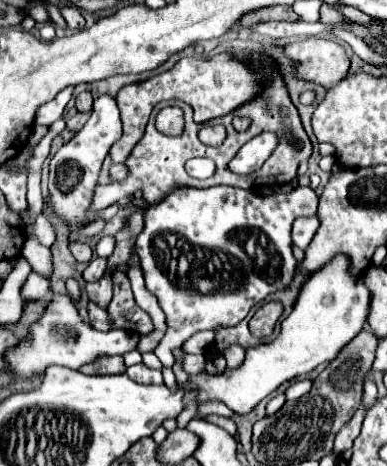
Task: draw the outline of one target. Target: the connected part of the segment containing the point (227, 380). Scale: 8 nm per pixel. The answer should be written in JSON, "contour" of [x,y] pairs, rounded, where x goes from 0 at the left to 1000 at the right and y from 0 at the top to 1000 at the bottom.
{"contour":[[[886,547],[866,552],[855,564],[845,564],[835,577],[824,577],[819,586],[809,586],[788,603],[788,612],[783,612],[783,620],[778,620],[778,629],[767,637],[757,672],[726,693],[726,715],[705,736],[664,740],[654,749],[638,749],[633,775],[628,775],[628,783],[618,792],[576,796],[571,805],[540,805],[540,800],[514,800],[504,809],[494,805],[494,826],[514,835],[514,865],[535,861],[535,856],[561,856],[561,861],[576,861],[587,873],[597,873],[612,891],[643,886],[680,852],[705,843],[736,818],[793,805],[819,783],[866,770],[871,758],[917,719],[928,719],[928,710],[943,697],[948,672],[953,672],[953,620],[938,612],[938,599],[917,599],[917,594],[902,590],[902,556],[897,552],[886,552]]]}

